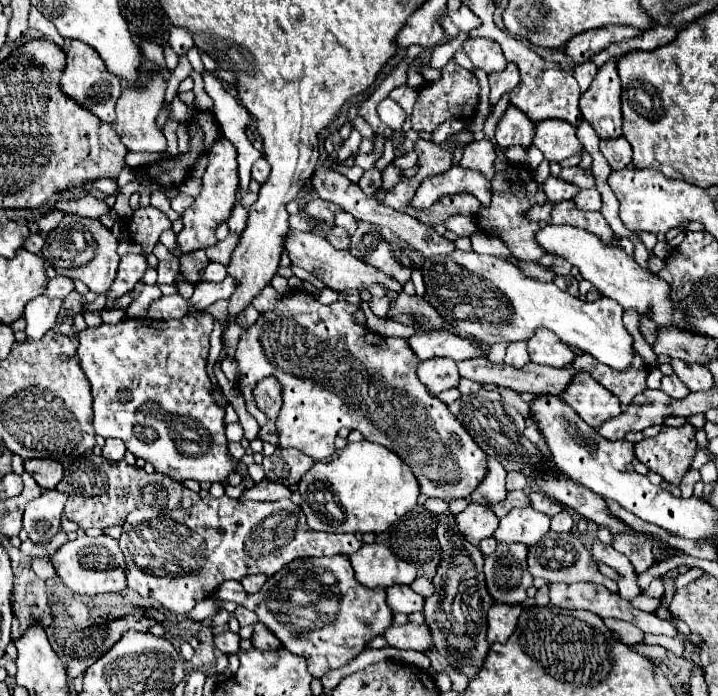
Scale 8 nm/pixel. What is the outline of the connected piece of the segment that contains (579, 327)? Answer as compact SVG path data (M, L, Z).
M454 251L446 257L426 259L422 275L426 281L426 299L442 315L446 325L480 343L496 345L522 341L530 339L536 329L546 327L574 353L588 353L616 371L632 367L634 337L624 327L624 309L608 297L600 297L592 303L572 297L554 283L540 283L524 277L510 261L478 255L474 251Z

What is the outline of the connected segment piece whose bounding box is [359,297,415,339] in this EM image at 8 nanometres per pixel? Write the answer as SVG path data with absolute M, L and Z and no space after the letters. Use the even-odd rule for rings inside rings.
M360 297L360 306L366 315L366 323L369 331L379 334L382 337L404 337L408 339L415 333L412 326L405 326L389 318L378 318L368 307L367 303Z

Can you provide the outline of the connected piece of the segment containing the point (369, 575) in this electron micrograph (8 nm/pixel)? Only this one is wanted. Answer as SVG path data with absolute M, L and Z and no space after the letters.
M372 543L362 545L350 555L350 563L356 579L364 587L390 587L410 585L416 579L416 567L410 561L396 557L388 547Z

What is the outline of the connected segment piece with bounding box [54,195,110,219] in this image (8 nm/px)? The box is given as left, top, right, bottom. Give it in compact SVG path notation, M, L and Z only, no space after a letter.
M84 195L82 199L74 199L74 201L58 201L54 207L62 209L64 213L76 213L80 217L90 217L90 219L92 217L98 219L100 215L110 211L110 207L104 201L96 199L94 195Z

